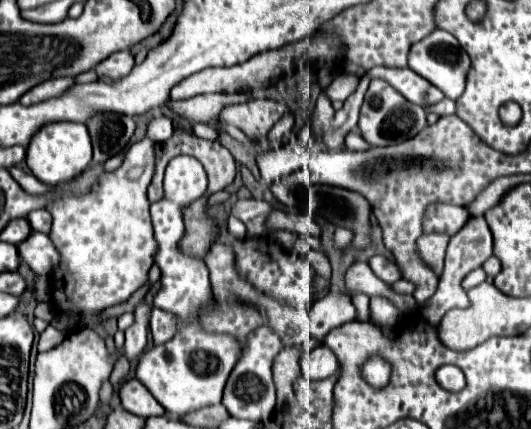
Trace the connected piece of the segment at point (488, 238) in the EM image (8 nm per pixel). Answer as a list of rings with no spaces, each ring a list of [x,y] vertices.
[[[470,218],[468,224],[456,234],[452,236],[450,244],[448,244],[448,250],[446,250],[446,264],[444,264],[444,272],[440,274],[440,282],[438,282],[438,288],[434,292],[432,298],[428,298],[422,306],[422,318],[428,322],[428,324],[438,324],[442,320],[442,316],[450,310],[450,308],[464,308],[468,306],[468,300],[466,300],[466,292],[462,288],[462,280],[468,272],[480,268],[490,256],[492,256],[492,250],[494,250],[494,244],[492,244],[492,232],[486,224],[484,218]]]

